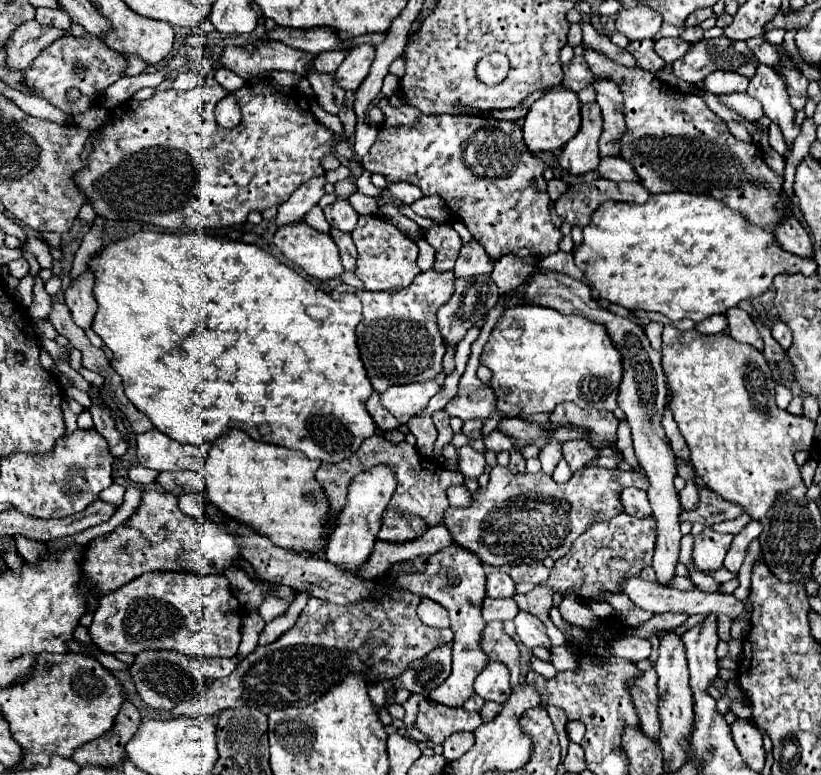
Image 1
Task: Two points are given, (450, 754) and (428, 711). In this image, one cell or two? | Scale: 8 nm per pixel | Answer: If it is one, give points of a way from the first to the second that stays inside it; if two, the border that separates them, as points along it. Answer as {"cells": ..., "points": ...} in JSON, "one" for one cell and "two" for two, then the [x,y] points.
{"cells":"two","points":[[442,745],[452,734],[456,732],[473,731]]}

